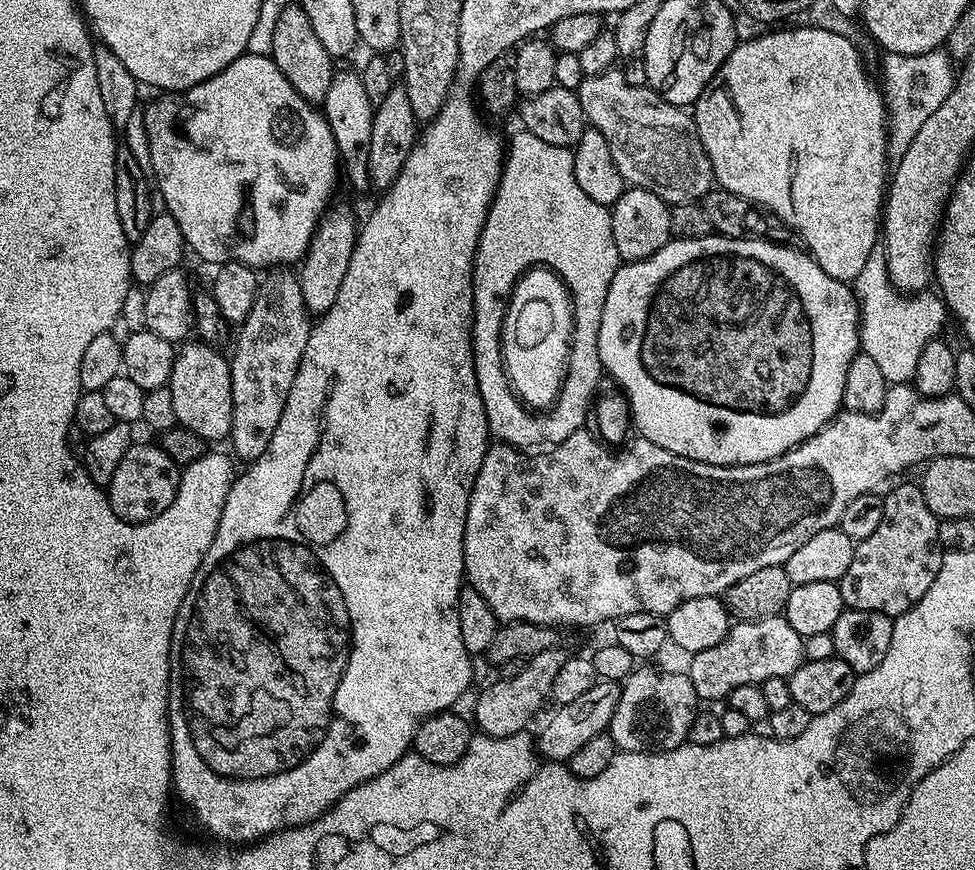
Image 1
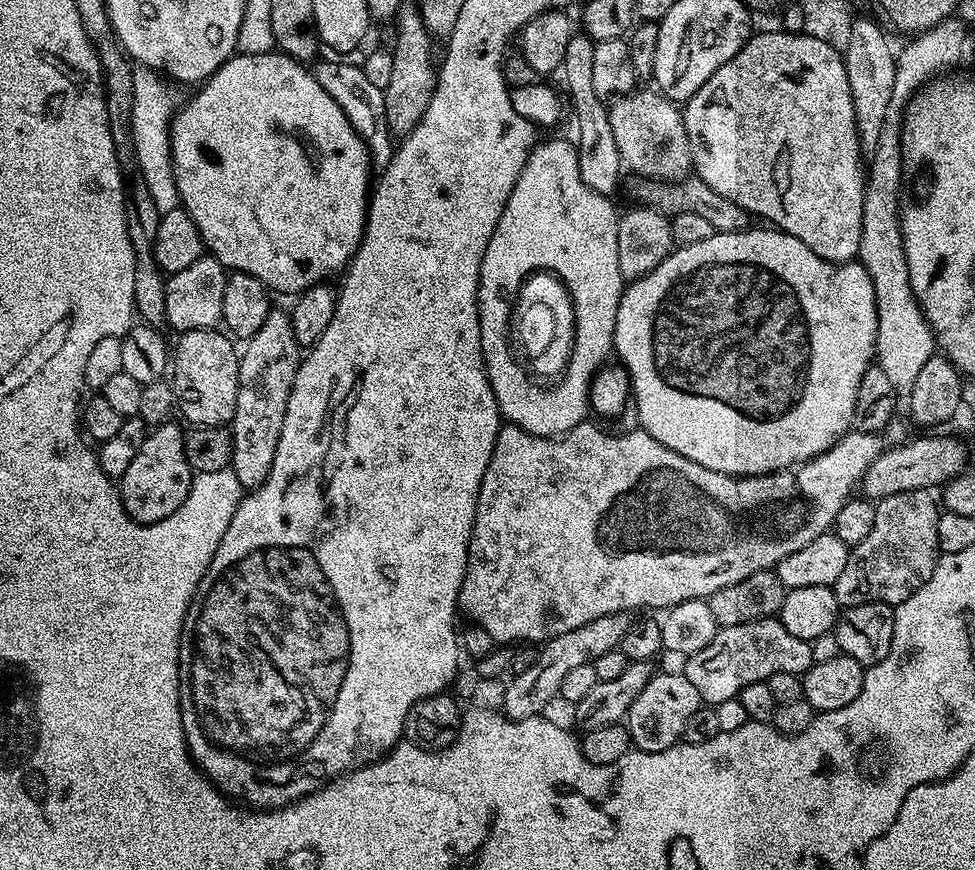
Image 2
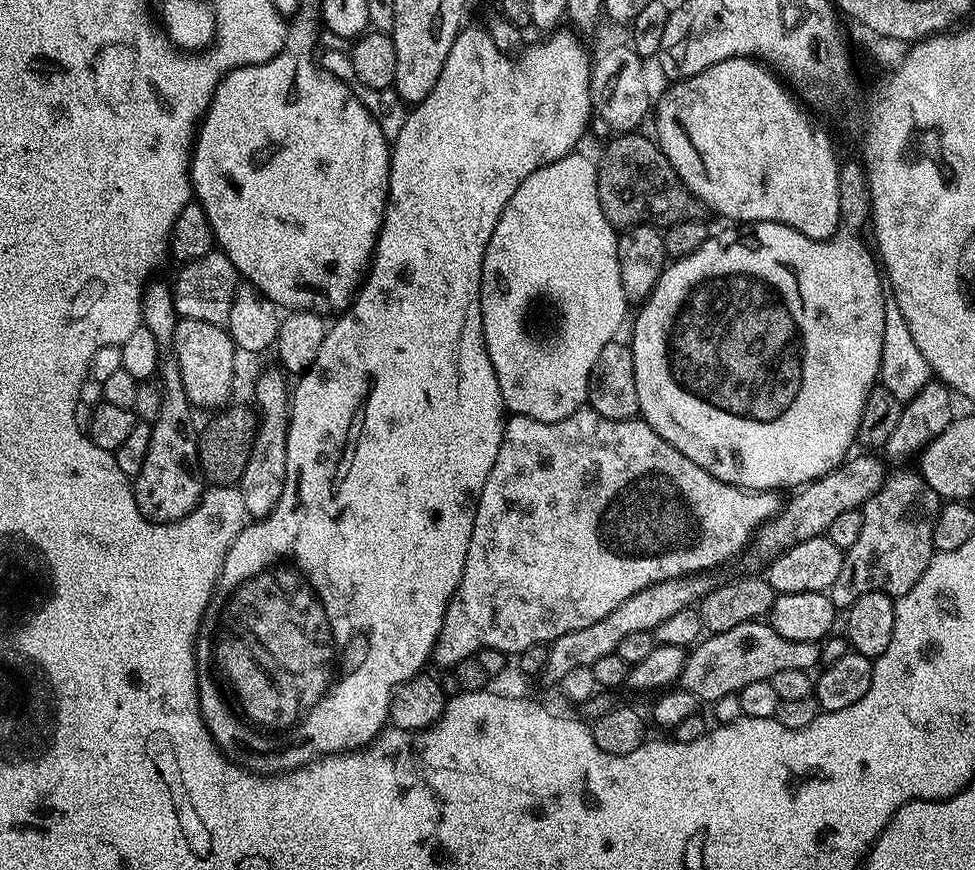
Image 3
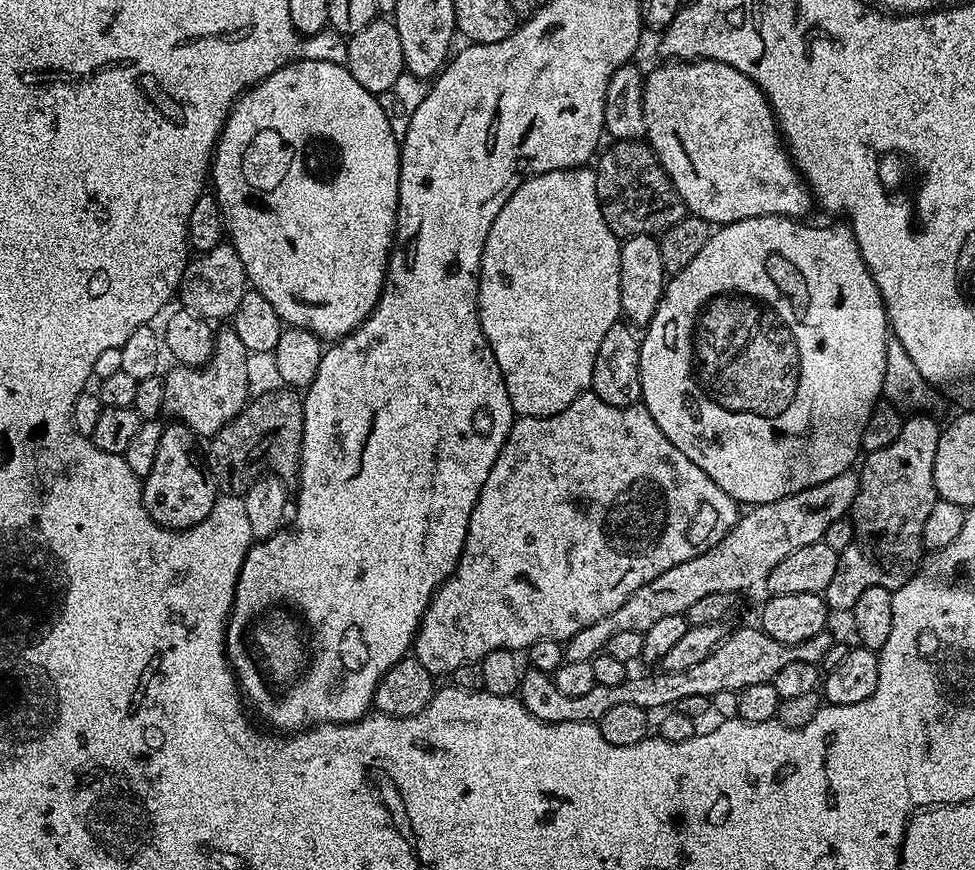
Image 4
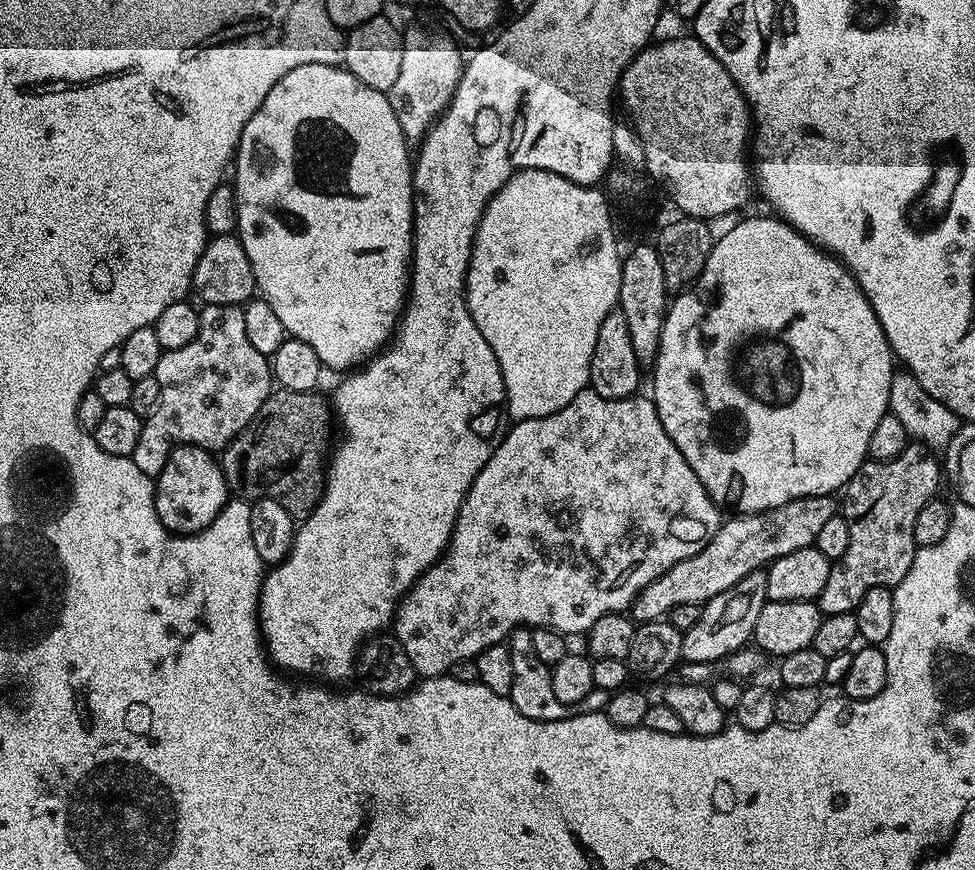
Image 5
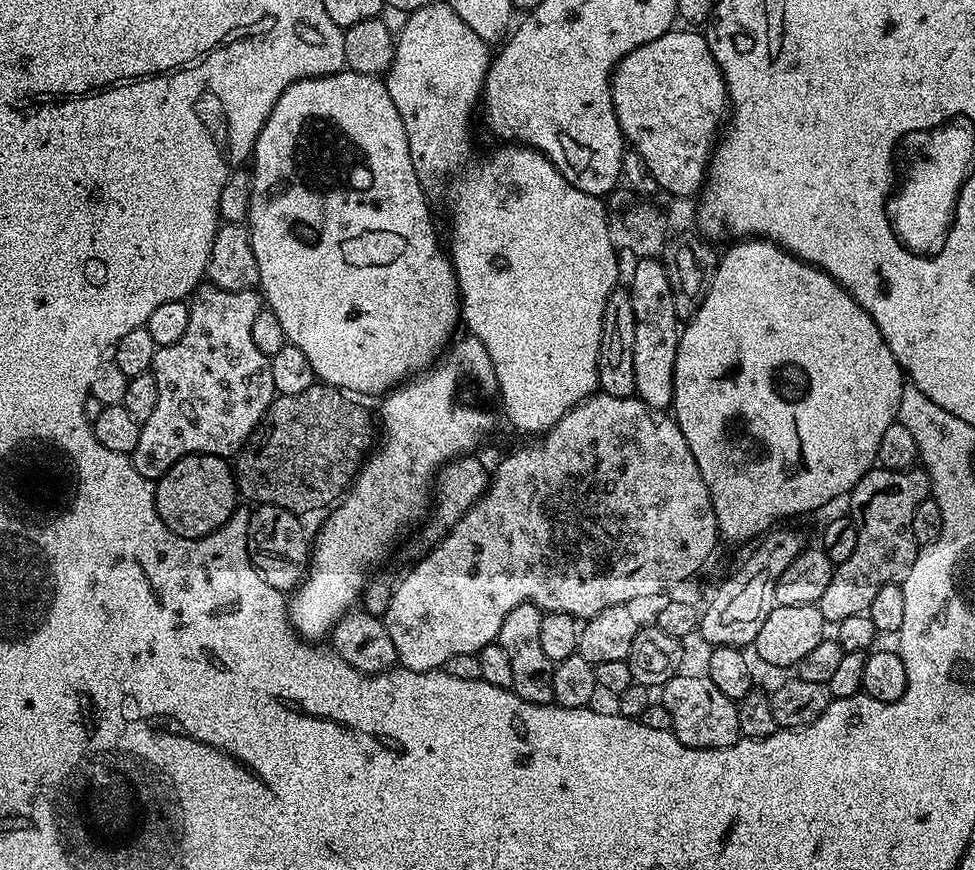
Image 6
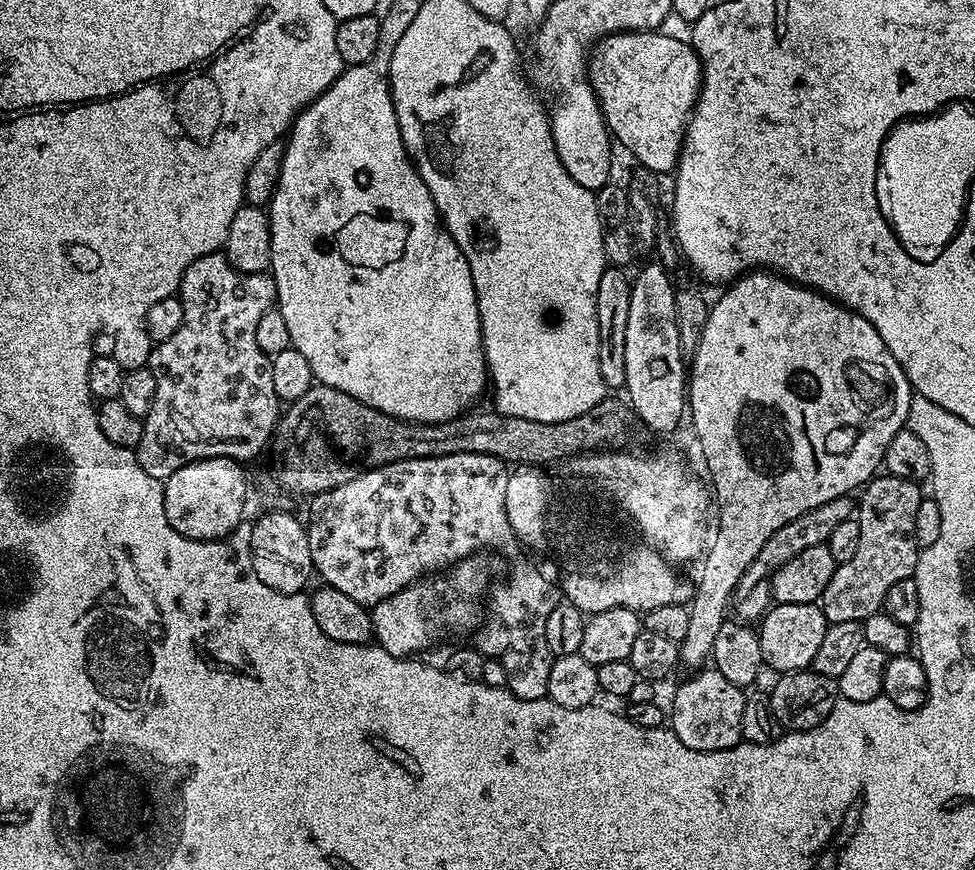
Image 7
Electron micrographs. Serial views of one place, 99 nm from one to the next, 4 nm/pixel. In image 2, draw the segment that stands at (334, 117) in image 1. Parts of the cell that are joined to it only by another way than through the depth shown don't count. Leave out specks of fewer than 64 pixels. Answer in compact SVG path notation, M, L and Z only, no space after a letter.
M322 62L315 63L314 78L317 87L323 89L325 95L337 102L346 114L347 120L355 128L355 132L365 140L369 149L369 159L375 169L388 168L394 151L394 140L388 129L385 116L384 89L378 89L366 79L362 73L362 66L350 62Z

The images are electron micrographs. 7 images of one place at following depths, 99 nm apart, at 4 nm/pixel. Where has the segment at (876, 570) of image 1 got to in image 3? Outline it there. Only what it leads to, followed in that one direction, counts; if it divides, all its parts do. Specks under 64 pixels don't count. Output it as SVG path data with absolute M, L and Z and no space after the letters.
M912 472L889 475L864 504L862 534L858 542L844 552L842 570L838 570L834 586L826 593L837 610L848 609L855 600L862 598L862 594L871 592L885 592L893 598L905 596L931 562L934 522L941 505L935 490L928 487L924 477Z

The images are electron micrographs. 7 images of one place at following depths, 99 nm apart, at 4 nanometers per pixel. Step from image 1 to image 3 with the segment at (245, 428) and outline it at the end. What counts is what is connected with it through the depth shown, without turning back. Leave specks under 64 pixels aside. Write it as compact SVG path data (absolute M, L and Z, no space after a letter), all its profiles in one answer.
M279 367L268 368L256 380L252 388L252 396L256 399L255 411L258 413L256 432L252 438L252 449L246 462L246 470L242 470L239 490L242 494L244 511L249 517L268 516L275 510L278 498L282 498L282 486L286 482L286 438L288 437L288 409L290 407L290 384L287 384L285 373Z

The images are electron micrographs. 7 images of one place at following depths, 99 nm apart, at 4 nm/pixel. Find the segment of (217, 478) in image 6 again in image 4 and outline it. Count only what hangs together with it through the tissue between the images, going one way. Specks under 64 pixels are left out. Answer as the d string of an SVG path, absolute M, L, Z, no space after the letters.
M179 422L163 425L154 466L150 466L150 474L142 480L142 498L148 516L163 528L173 530L198 526L216 505L218 489L207 470L201 441L186 425Z

